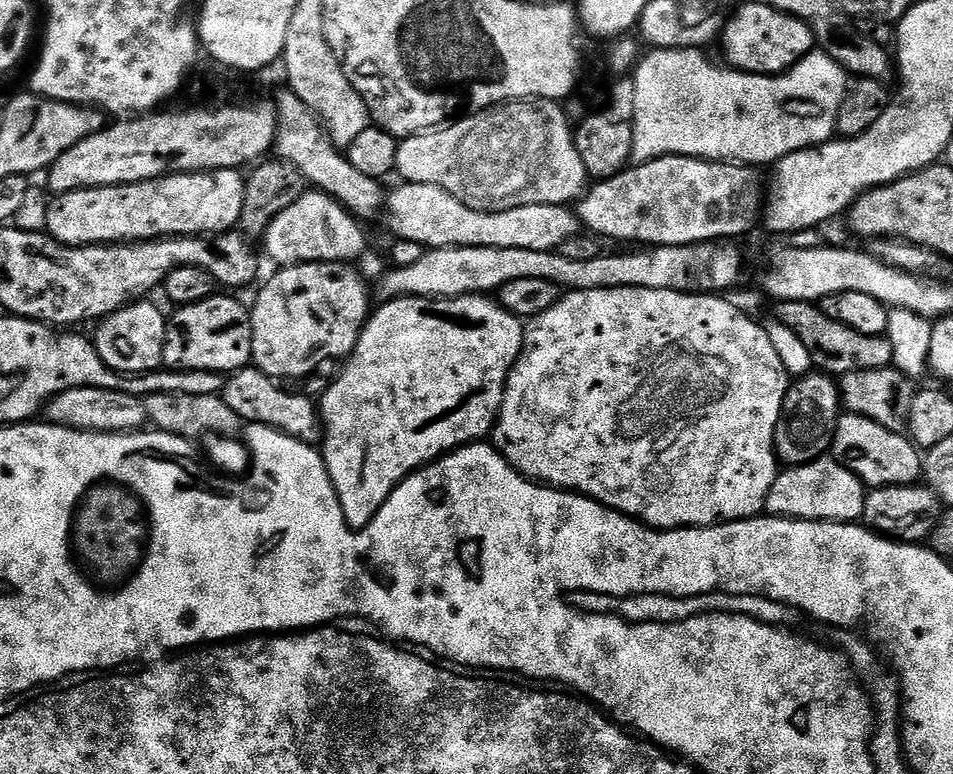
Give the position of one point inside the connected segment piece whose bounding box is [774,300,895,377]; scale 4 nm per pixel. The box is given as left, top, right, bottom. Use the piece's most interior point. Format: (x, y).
(835, 349)

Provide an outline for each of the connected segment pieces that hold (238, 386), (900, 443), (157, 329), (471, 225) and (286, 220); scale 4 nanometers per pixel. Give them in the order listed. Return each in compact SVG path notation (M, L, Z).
M255 366L241 368L231 373L224 381L222 399L224 404L237 416L248 424L265 424L267 428L277 428L287 436L301 440L303 444L319 445L324 438L324 422L320 419L320 409L315 399L299 396L296 392L287 392L283 383L267 376Z
M841 415L830 449L831 459L850 470L869 489L914 484L922 476L922 452L907 435L886 430L865 416Z
M148 298L137 300L99 321L94 343L102 362L106 362L110 370L138 374L157 371L163 365L168 322L165 313L160 313L159 306L150 301Z
M429 184L399 185L386 200L386 217L392 236L418 242L425 249L458 246L502 246L510 250L558 250L570 238L581 235L577 213L563 204L518 206L501 212L479 212L454 198L446 190Z
M309 190L294 206L282 210L262 237L262 248L276 266L290 264L313 264L319 260L339 260L341 262L359 261L359 256L368 248L365 225L353 216L340 201L327 192Z

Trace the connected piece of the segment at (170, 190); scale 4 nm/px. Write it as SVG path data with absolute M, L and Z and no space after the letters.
M223 168L217 172L169 174L137 184L115 184L105 188L79 188L73 192L61 192L50 199L50 214L46 214L46 232L58 242L75 248L87 244L122 244L170 236L202 236L227 232L240 223L245 179L243 171Z

